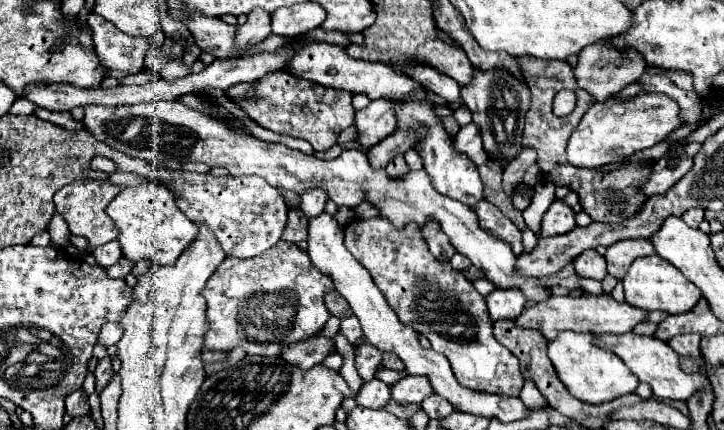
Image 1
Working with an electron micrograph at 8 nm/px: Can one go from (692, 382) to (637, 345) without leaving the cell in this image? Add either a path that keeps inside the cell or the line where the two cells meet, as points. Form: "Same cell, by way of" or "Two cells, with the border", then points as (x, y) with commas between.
Same cell, by way of (660, 374)

